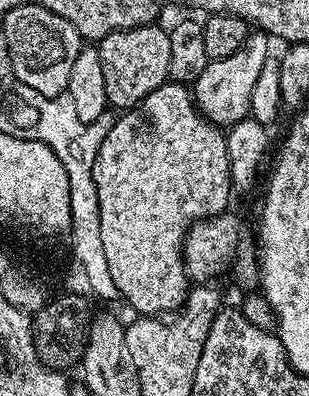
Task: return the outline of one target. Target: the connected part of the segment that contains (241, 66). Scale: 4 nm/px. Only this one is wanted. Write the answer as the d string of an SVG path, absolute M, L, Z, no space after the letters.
M250 31L243 46L239 46L239 50L235 50L235 54L231 54L231 58L210 60L207 70L203 70L203 74L199 74L197 81L191 85L197 108L212 124L232 126L250 115L251 92L262 72L263 62L271 57L269 43L271 43L270 37L265 32Z

